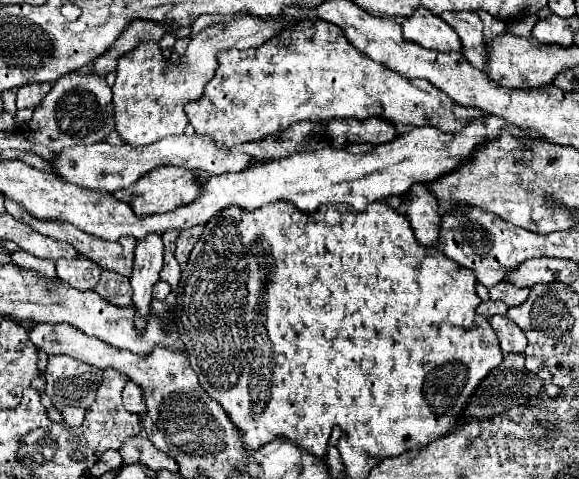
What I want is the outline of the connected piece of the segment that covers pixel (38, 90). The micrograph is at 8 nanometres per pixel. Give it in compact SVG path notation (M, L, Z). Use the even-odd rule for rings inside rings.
M49 83L23 85L16 91L17 109L21 110L27 107L37 108L37 106L39 106L39 102L43 100L49 90L51 90Z

